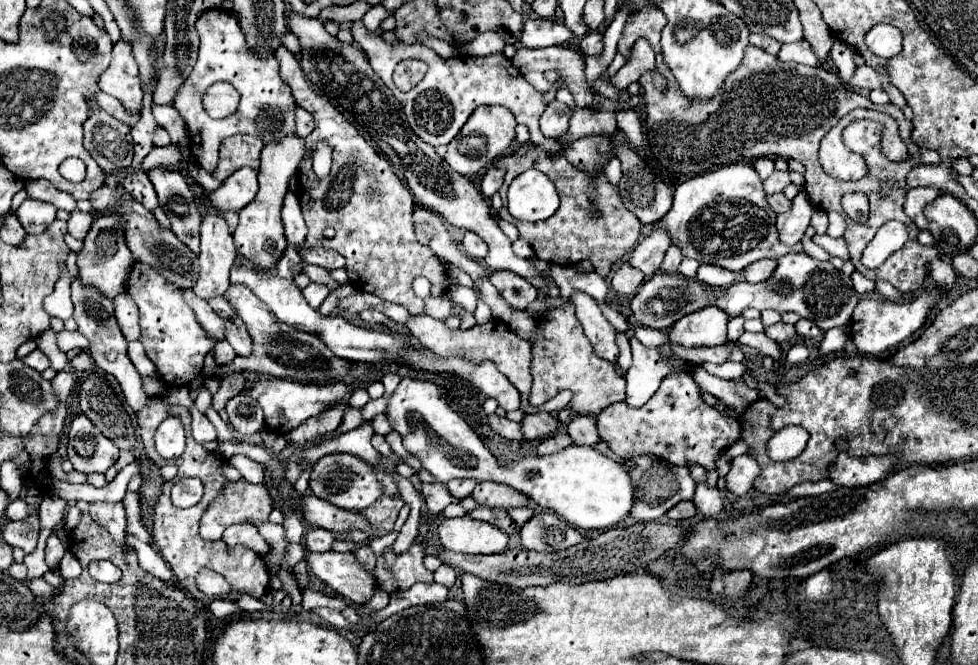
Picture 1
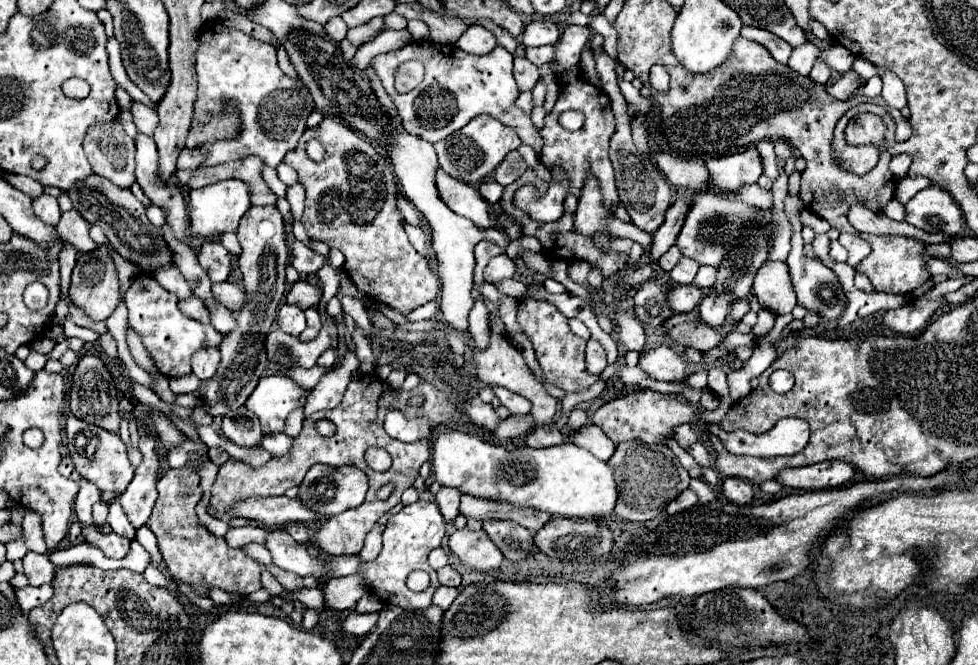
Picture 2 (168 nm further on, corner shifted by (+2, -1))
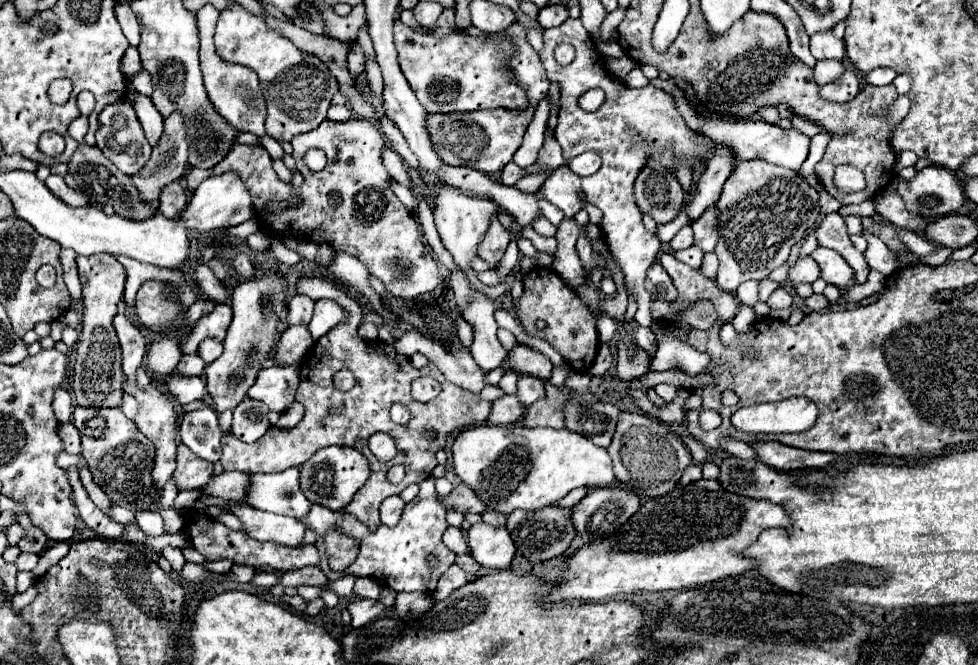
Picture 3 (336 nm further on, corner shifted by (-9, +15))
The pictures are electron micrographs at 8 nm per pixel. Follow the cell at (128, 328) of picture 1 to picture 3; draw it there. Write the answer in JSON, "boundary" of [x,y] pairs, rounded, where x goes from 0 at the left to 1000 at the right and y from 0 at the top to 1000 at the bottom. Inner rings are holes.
{"boundary":[[[160,508],[151,517],[151,526],[149,526],[149,544],[151,544],[151,553],[155,559],[162,559],[162,562],[168,562],[172,565],[180,547],[184,544],[184,523],[182,523],[182,514],[178,514],[176,508]]]}

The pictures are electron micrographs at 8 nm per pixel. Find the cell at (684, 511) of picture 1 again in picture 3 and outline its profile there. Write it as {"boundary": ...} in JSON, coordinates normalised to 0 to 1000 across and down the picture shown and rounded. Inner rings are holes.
{"boundary":[[[706,698],[706,701],[701,704],[701,710],[699,710],[699,716],[695,719],[695,728],[697,728],[697,731],[703,731],[703,728],[716,722],[716,719],[718,719],[718,704],[716,704],[716,698]]]}

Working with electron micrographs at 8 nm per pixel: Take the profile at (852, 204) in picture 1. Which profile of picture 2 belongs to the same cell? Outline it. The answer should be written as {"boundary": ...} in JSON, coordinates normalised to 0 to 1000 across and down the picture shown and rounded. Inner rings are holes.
{"boundary":[[[874,307],[868,316],[866,328],[872,337],[872,343],[876,349],[882,349],[882,352],[919,352],[919,355],[929,355],[929,358],[936,358],[936,361],[942,361],[942,364],[950,364],[950,367],[970,364],[972,361],[970,352],[944,349],[940,343],[934,343],[931,337],[909,331],[901,319],[891,319],[882,307]]]}

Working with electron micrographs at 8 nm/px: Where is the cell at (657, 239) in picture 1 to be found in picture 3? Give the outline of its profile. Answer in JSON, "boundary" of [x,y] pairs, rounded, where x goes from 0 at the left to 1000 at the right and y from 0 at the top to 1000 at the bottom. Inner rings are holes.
{"boundary":[[[732,220],[732,226],[734,226],[734,232],[724,244],[722,256],[718,259],[718,265],[712,274],[712,283],[706,292],[708,298],[701,301],[701,307],[697,313],[697,319],[706,328],[706,334],[714,331],[718,325],[718,319],[736,298],[738,280],[751,256],[748,229],[738,220]]]}

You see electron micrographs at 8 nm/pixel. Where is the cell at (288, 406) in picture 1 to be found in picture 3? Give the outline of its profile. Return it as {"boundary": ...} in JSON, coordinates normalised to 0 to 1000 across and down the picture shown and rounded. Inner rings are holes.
{"boundary":[[[280,550],[266,556],[254,595],[268,602],[280,620],[292,620],[301,608],[301,592],[307,577],[307,550]]]}

